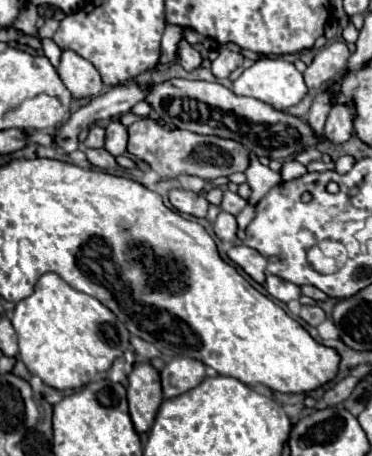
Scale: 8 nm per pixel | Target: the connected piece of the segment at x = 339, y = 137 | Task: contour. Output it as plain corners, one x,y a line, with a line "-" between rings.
333,105
333,109
329,111
327,117
327,125
325,125
325,139
333,145
341,145
345,141
349,141
349,131
353,135
353,119
355,119
355,111
349,105

